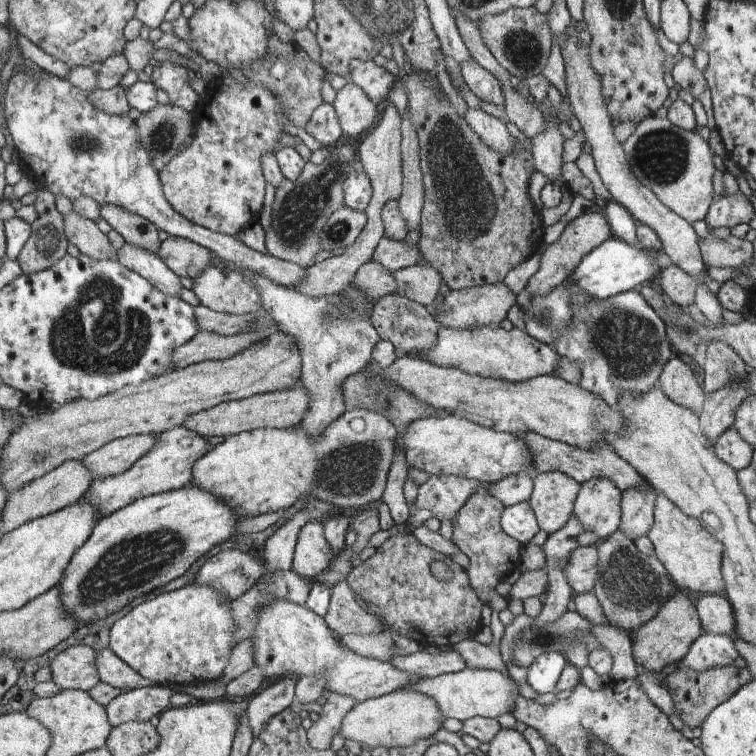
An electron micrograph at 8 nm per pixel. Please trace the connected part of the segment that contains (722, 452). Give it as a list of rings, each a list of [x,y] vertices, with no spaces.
[[[736,426],[728,428],[716,440],[714,450],[716,450],[718,458],[722,462],[726,462],[728,466],[732,466],[736,471],[750,466],[752,456],[754,456],[754,448],[738,434]]]

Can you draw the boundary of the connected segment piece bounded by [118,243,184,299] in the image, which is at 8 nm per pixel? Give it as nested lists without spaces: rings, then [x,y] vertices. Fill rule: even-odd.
[[[126,243],[118,249],[118,261],[145,277],[150,284],[157,285],[166,296],[181,298],[180,290],[184,290],[184,287],[180,283],[180,277],[176,276],[157,254]]]

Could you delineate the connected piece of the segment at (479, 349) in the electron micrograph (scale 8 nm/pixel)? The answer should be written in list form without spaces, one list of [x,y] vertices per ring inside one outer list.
[[[499,326],[474,330],[439,327],[434,348],[420,352],[419,356],[438,366],[454,366],[466,373],[502,378],[508,382],[522,382],[536,376],[554,375],[558,360],[561,360],[561,355],[553,347],[530,337],[523,329],[513,328],[506,331]]]

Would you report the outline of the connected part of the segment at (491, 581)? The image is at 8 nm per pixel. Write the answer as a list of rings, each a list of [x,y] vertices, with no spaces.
[[[482,486],[470,496],[465,506],[458,511],[452,521],[453,534],[451,540],[458,548],[468,556],[471,562],[472,578],[474,592],[480,597],[482,602],[490,602],[492,594],[496,592],[494,586],[498,580],[508,572],[515,570],[520,564],[520,544],[514,537],[510,538],[501,527],[502,512],[505,511],[505,505],[498,498],[486,492]]]

